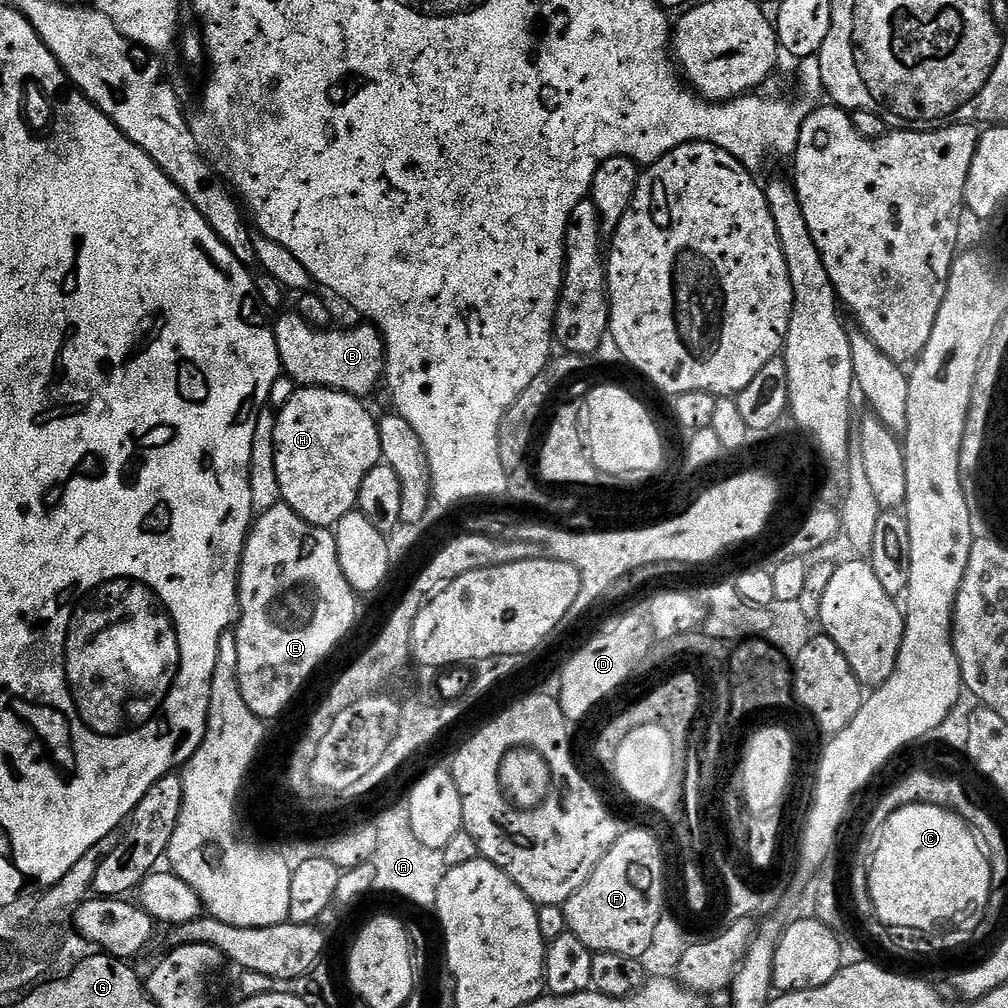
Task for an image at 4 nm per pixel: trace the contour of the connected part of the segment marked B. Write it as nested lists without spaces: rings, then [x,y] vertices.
[[[291,314],[291,316],[280,316],[274,320],[274,331],[276,334],[276,345],[278,346],[278,354],[280,355],[280,367],[283,375],[288,376],[300,386],[319,386],[321,388],[334,388],[338,392],[349,392],[351,396],[359,396],[361,398],[368,398],[368,395],[375,390],[376,387],[381,387],[382,384],[382,361],[384,359],[384,342],[378,329],[372,327],[367,322],[360,322],[357,328],[348,328],[345,332],[332,332],[333,330],[321,330],[308,324],[306,320],[302,319],[300,315]]]

